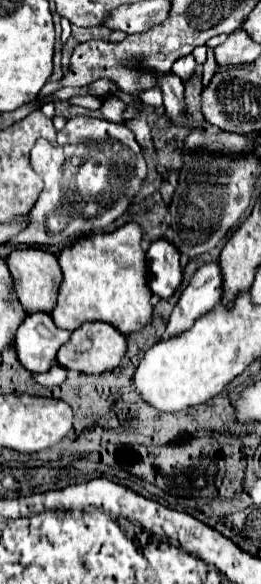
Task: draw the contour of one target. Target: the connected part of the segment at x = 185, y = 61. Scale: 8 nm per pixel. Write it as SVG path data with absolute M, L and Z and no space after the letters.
M189 54L189 56L185 56L185 58L179 58L179 60L173 64L173 72L179 74L181 80L187 80L187 78L193 74L195 66L197 66L197 64L195 64L195 58Z

